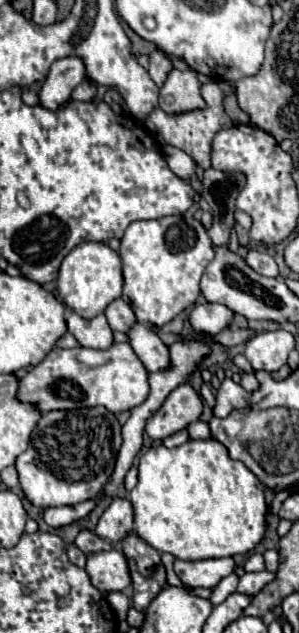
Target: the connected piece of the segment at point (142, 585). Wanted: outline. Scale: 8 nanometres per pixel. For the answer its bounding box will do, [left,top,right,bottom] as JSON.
[121,534,165,612]

